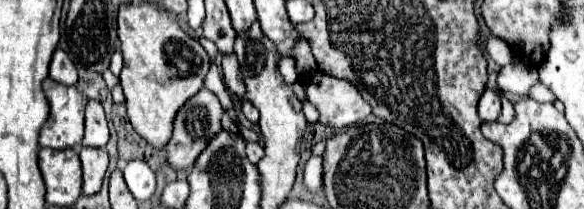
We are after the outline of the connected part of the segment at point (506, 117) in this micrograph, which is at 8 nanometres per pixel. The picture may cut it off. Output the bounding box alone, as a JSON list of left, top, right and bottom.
[496,91,514,123]

